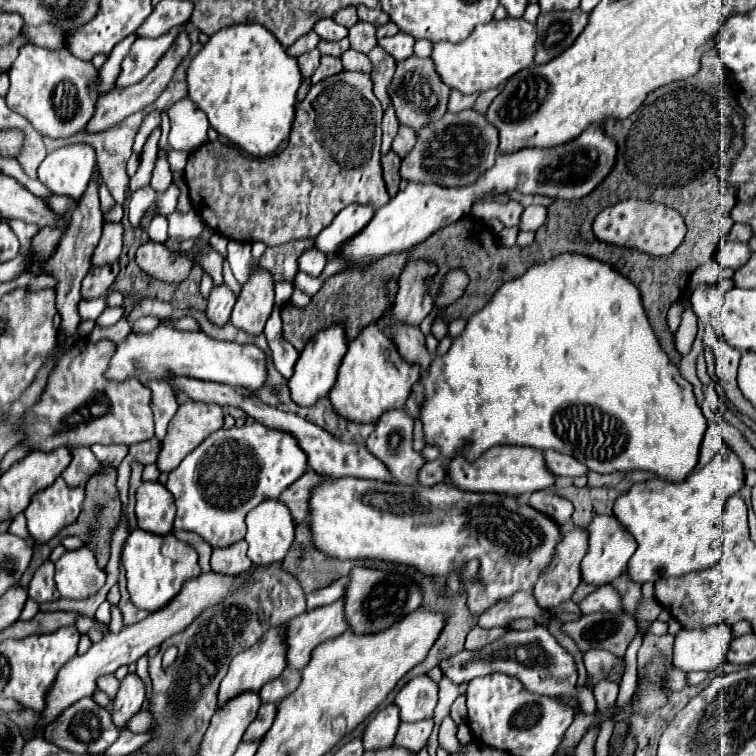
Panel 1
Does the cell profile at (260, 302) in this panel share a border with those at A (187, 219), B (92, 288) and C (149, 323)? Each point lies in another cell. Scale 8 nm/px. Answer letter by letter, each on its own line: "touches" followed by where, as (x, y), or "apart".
A: apart
B: apart
C: apart

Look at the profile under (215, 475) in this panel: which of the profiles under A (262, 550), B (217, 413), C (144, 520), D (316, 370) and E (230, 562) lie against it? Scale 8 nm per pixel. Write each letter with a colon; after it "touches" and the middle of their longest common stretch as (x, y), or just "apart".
A: touches (252, 509)
B: touches (195, 447)
C: touches (174, 505)
D: apart
E: touches (230, 544)

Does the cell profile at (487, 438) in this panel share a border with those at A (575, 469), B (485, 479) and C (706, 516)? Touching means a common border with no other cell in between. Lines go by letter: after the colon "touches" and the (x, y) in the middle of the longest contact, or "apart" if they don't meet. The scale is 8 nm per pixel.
A: touches (568, 454)
B: touches (491, 447)
C: touches (671, 480)

